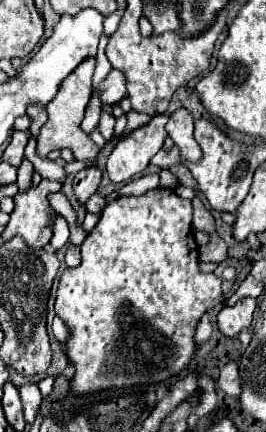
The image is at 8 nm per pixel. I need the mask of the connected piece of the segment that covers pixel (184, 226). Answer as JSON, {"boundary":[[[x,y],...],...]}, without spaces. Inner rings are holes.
{"boundary":[[[153,189],[153,191],[147,191],[145,195],[139,195],[139,197],[117,197],[115,201],[107,203],[105,209],[101,211],[97,225],[93,227],[93,231],[85,237],[85,241],[81,245],[83,259],[81,259],[79,267],[63,271],[63,275],[59,279],[59,287],[57,287],[57,299],[55,299],[55,313],[67,323],[67,329],[71,333],[71,337],[65,345],[65,353],[69,357],[69,361],[77,367],[73,383],[71,383],[73,395],[101,391],[101,389],[109,389],[109,387],[131,387],[131,385],[159,383],[159,381],[165,381],[167,377],[181,373],[189,365],[193,351],[195,351],[195,343],[193,343],[195,327],[197,327],[201,315],[211,307],[211,301],[221,295],[221,279],[215,273],[201,273],[197,267],[199,265],[199,259],[197,259],[199,251],[197,251],[197,243],[195,243],[195,237],[191,231],[191,215],[193,215],[191,201],[179,197],[171,189]]]}

